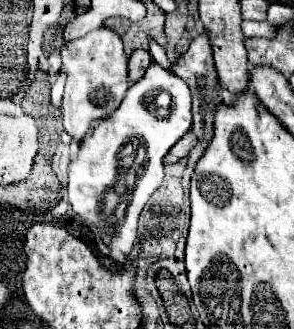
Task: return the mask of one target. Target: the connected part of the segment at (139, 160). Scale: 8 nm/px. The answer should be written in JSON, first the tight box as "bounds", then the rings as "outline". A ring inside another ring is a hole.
{"bounds":[68,63,190,255],"outline":[[[150,63],[146,73],[126,91],[120,107],[82,139],[80,151],[68,167],[68,197],[72,209],[100,229],[108,249],[126,255],[132,251],[140,211],[164,179],[162,159],[190,127],[188,85],[160,63]]]}

